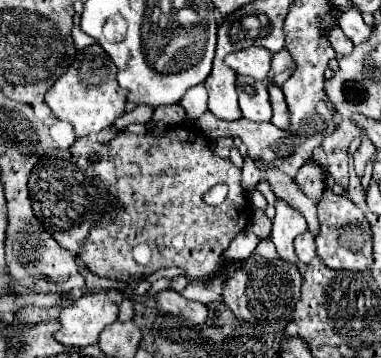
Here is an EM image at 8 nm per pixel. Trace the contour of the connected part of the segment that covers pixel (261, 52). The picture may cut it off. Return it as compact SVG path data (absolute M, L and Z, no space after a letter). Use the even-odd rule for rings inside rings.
M249 46L239 52L231 52L225 56L225 64L235 72L243 76L251 76L255 80L267 80L271 62L271 52L261 46Z

